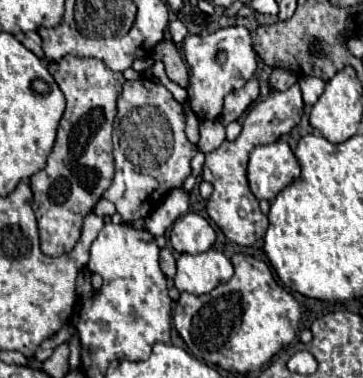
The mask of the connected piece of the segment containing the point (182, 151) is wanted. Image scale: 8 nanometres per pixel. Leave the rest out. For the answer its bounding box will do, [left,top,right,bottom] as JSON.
[104,79,196,223]

